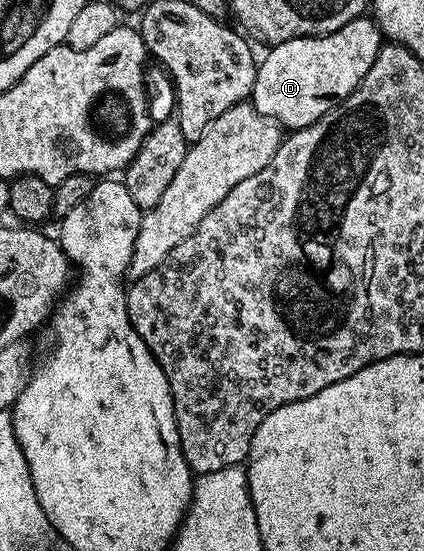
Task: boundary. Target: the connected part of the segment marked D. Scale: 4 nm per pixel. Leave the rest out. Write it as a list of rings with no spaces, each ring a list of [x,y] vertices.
[[[361,16],[329,34],[295,38],[273,46],[265,58],[259,59],[250,95],[252,107],[262,116],[273,118],[285,131],[306,128],[356,91],[362,76],[370,72],[381,45],[382,35],[375,21]]]

